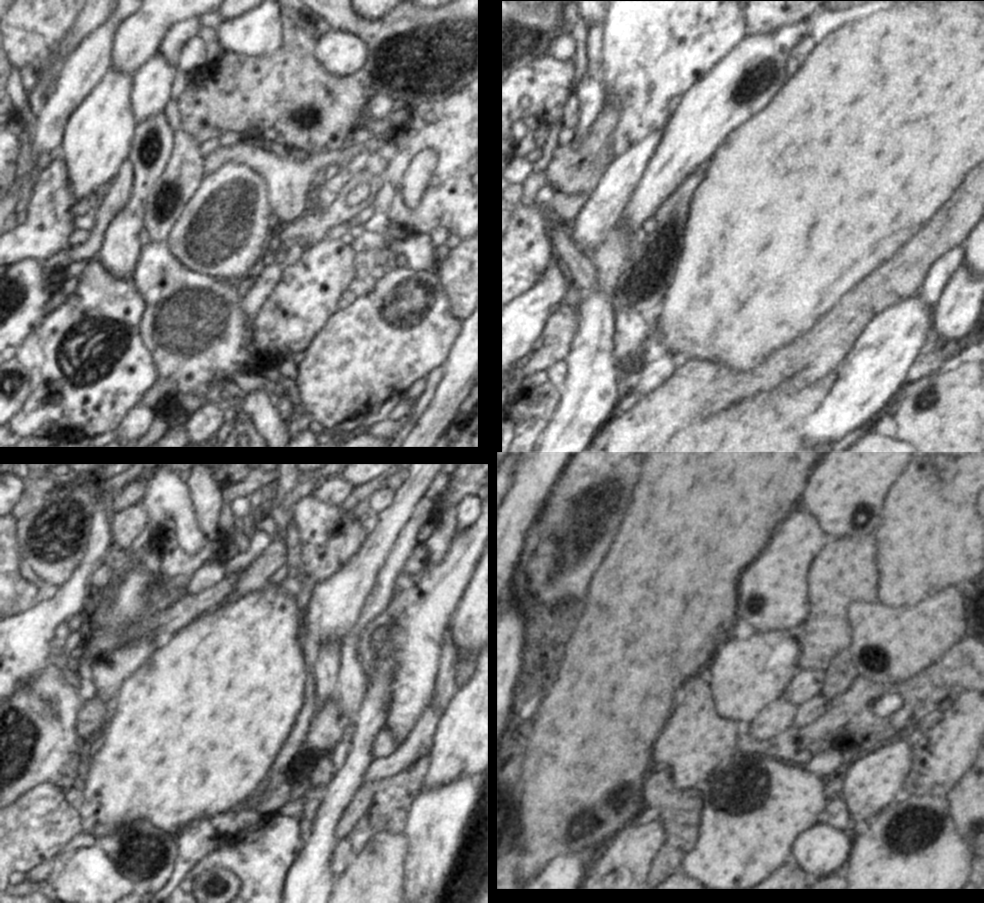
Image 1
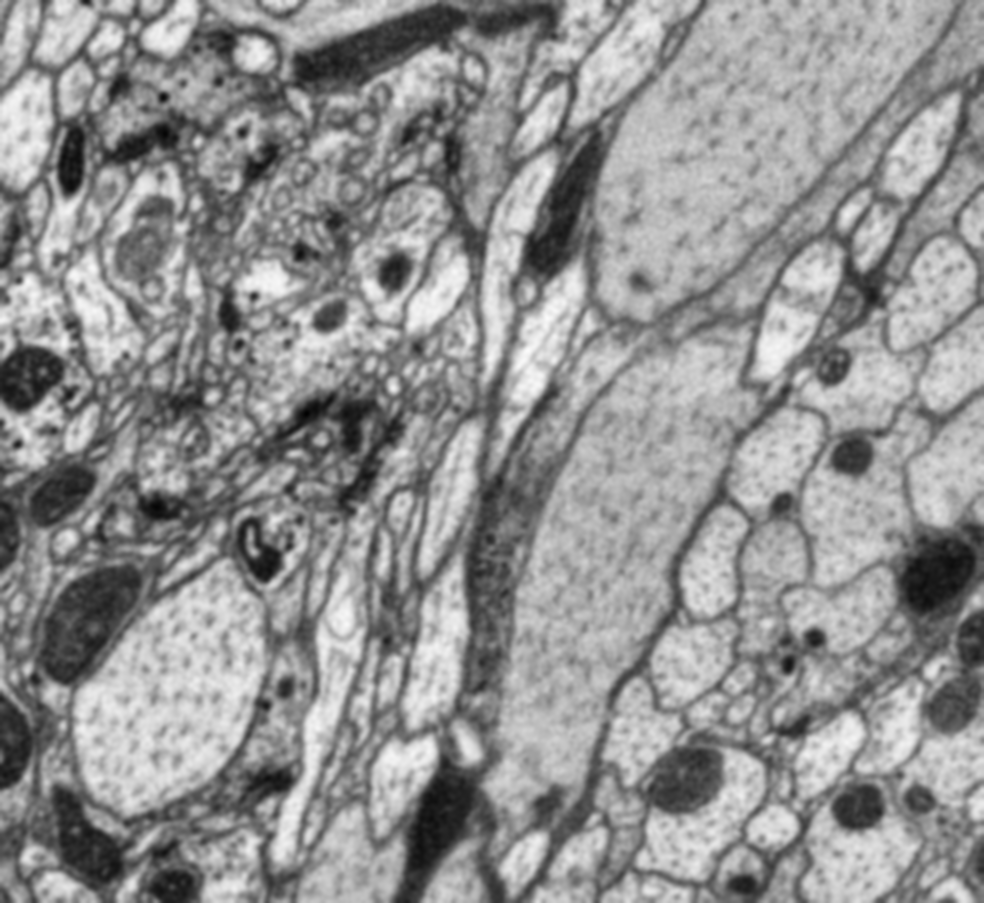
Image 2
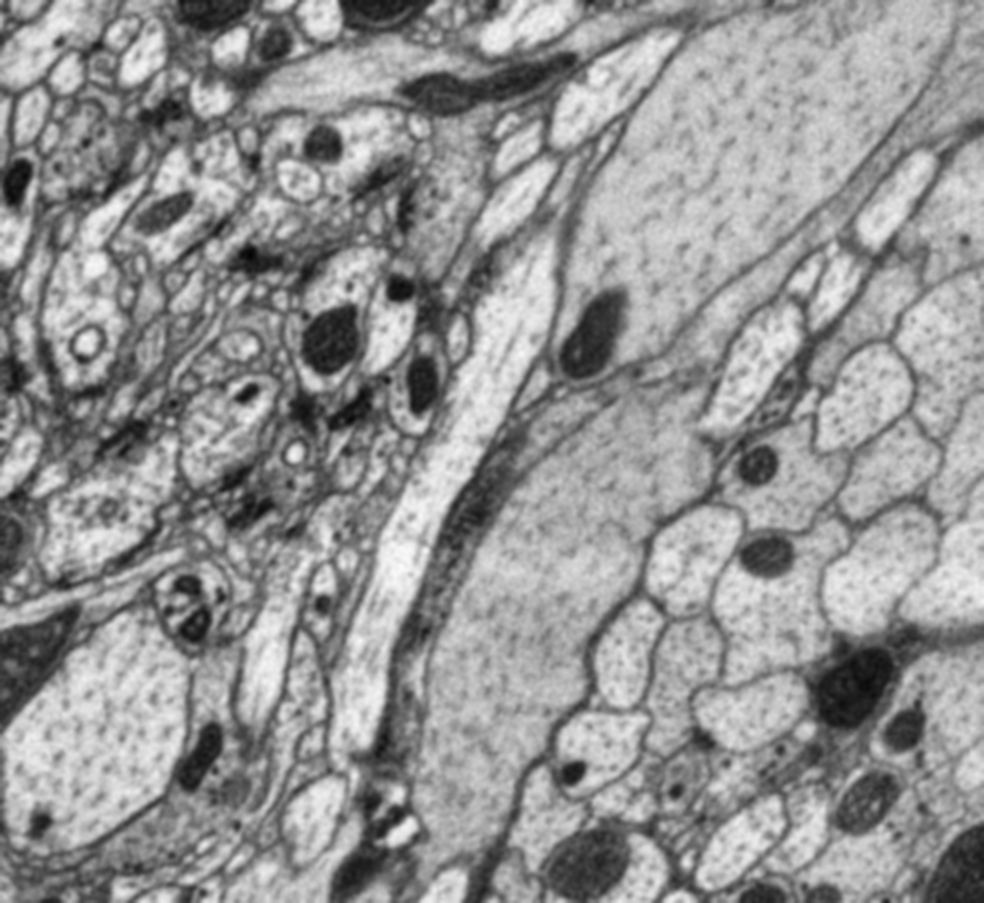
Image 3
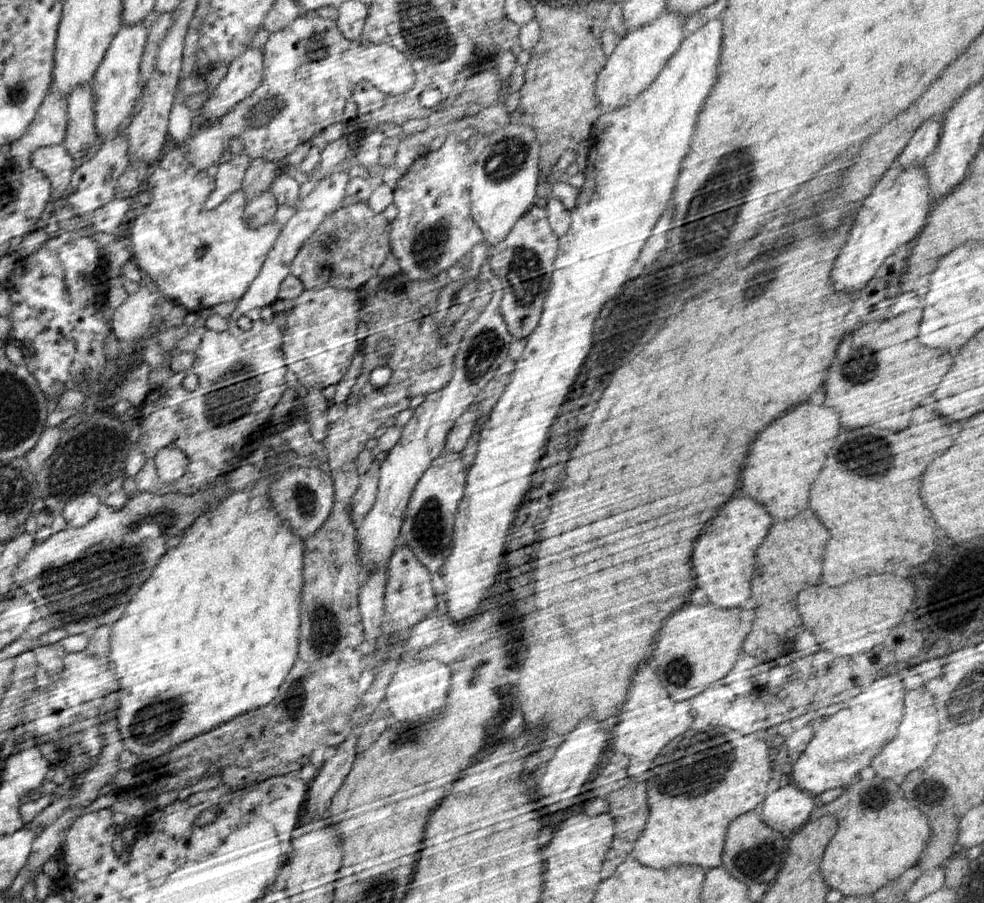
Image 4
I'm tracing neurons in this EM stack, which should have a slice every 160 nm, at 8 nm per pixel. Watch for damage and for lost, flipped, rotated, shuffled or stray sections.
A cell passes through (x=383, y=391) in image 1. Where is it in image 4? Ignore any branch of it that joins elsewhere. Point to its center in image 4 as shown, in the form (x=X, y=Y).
(x=320, y=338)

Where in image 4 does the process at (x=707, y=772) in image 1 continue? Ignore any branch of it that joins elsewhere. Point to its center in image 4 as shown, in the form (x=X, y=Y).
(x=649, y=719)

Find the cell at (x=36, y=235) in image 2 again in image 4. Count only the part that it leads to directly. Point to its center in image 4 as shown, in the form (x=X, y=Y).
(x=79, y=140)

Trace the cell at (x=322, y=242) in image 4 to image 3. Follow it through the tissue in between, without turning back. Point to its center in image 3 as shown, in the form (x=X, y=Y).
(x=266, y=324)

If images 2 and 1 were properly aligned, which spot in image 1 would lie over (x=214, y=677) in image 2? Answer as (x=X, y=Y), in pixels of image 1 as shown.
(x=264, y=676)

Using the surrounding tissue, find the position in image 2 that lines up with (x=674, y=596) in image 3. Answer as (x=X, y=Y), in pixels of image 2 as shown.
(x=750, y=507)

